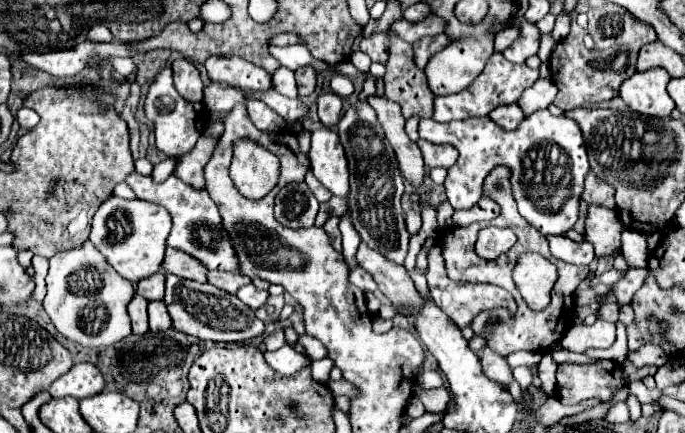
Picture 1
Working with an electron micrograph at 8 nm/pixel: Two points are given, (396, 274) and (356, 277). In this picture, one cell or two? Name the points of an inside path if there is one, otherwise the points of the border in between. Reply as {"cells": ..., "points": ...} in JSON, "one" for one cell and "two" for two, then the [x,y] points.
{"cells":"two","points":[[359,266],[373,275],[378,284],[378,291]]}

